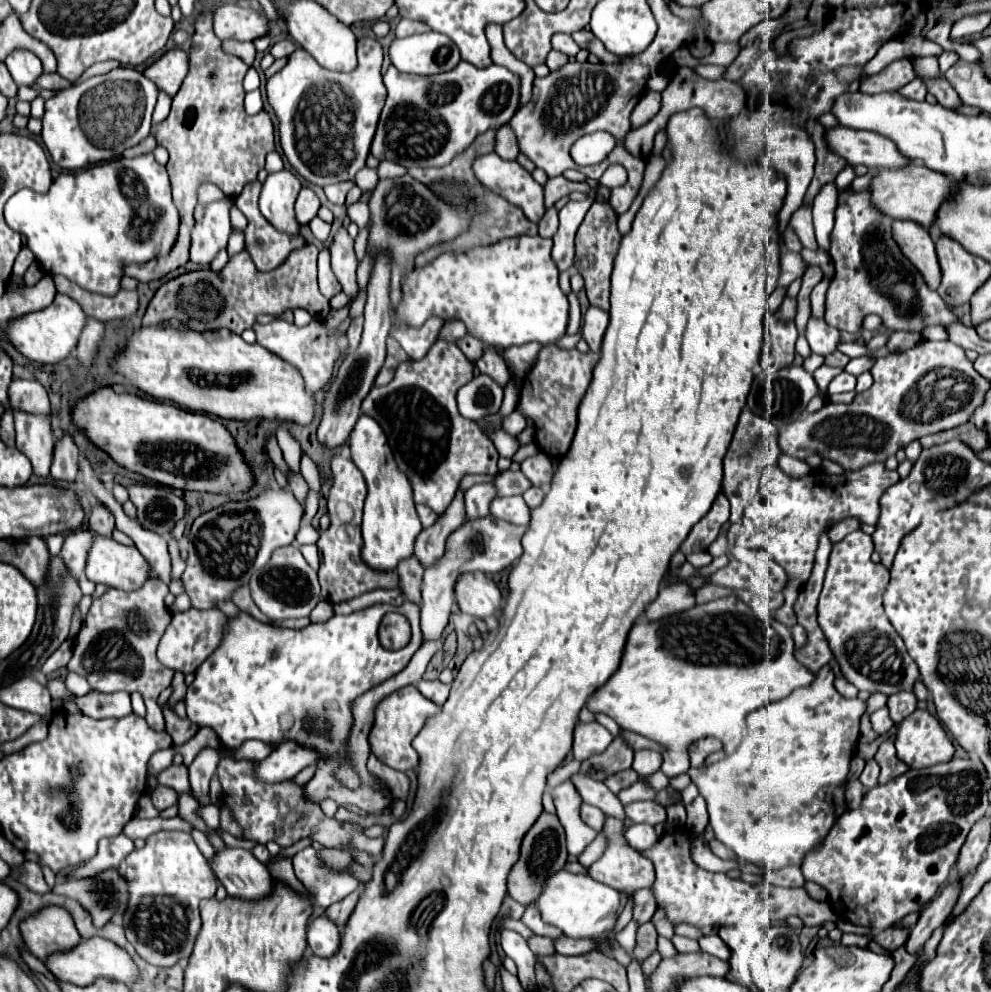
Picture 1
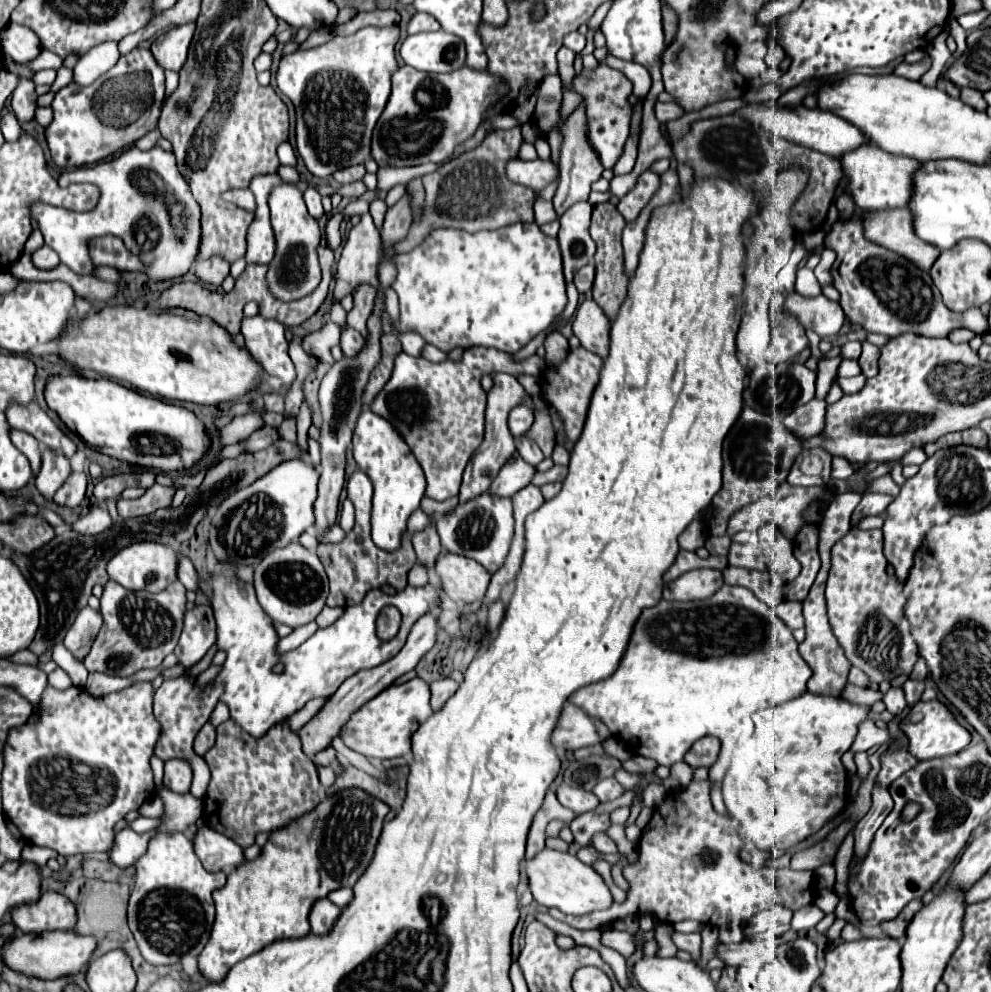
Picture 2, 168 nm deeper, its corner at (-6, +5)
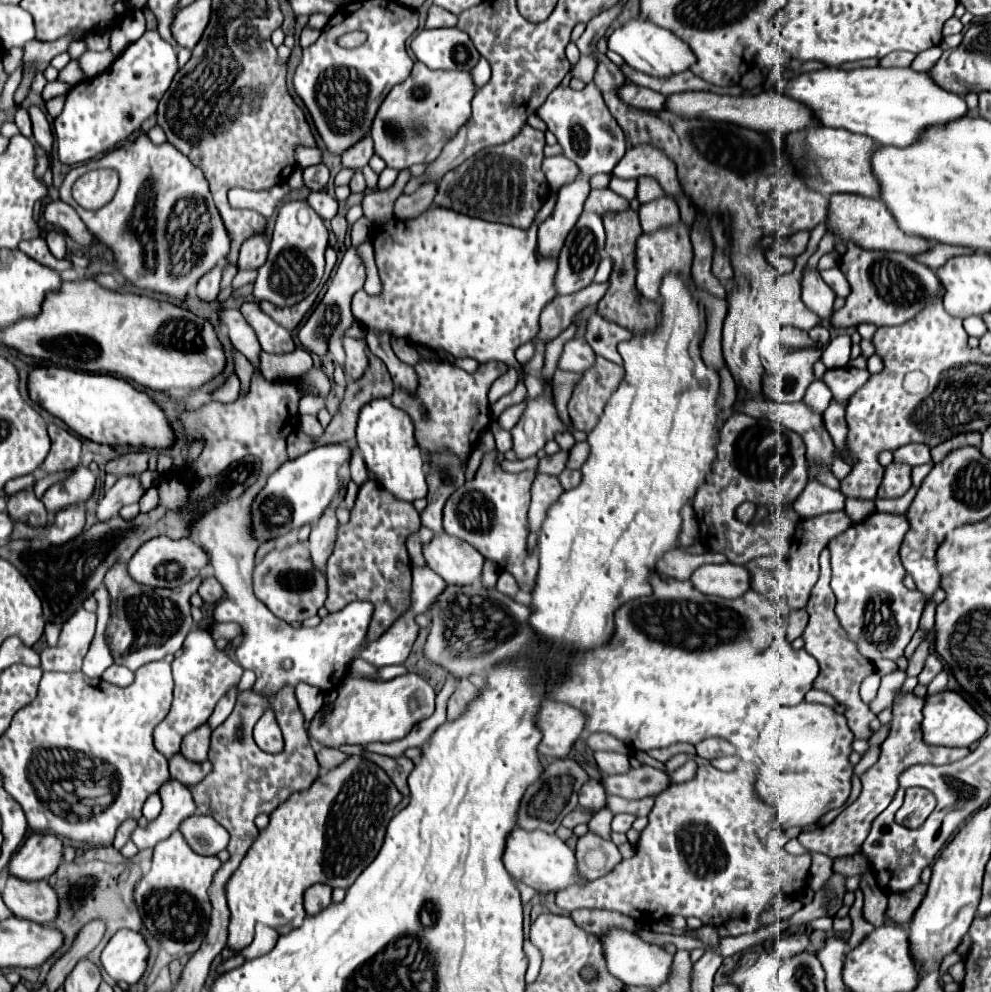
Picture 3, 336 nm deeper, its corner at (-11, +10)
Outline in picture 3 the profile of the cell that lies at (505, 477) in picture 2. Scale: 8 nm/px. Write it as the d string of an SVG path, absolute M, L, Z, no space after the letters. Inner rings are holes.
M559 451L555 455L547 455L539 461L539 473L547 473L547 475L559 475L565 465L567 465L567 457L569 451Z

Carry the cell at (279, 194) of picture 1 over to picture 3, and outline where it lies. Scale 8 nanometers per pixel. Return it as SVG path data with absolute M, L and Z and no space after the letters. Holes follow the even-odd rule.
M289 201L279 209L275 231L271 237L269 255L263 267L257 269L253 295L257 301L271 301L273 305L291 307L315 291L325 269L327 227L321 217L307 205L307 201Z

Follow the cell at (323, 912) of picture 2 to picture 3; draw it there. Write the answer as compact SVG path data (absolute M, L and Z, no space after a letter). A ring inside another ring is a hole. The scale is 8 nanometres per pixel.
M323 883L311 885L311 889L305 891L303 901L305 901L307 915L317 915L319 911L323 911L325 907L331 905L331 887L323 885Z

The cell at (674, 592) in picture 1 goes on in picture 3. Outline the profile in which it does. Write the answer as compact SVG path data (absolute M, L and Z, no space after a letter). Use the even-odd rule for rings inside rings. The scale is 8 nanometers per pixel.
M733 563L701 565L693 573L691 581L701 593L723 599L737 599L751 589L751 575L747 567Z

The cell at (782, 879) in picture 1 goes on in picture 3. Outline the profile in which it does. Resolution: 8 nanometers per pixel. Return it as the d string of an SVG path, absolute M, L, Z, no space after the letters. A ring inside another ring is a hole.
M901 689L895 693L891 729L889 729L887 739L881 743L879 761L861 775L861 783L863 783L861 795L851 805L845 805L843 811L835 817L835 821L829 823L827 827L819 827L819 829L813 829L813 831L803 831L797 839L799 839L799 843L805 849L829 855L831 859L857 853L861 849L869 829L871 829L873 819L883 809L887 809L887 805L893 801L893 795L895 795L895 789L897 789L897 779L899 779L899 775L905 769L909 769L915 763L947 765L947 763L963 759L969 753L969 749L935 747L935 745L927 745L923 741L923 731L921 731L921 721L923 721L923 713L921 711L923 711L923 705L925 705L925 699L915 697L913 693L901 693ZM829 827L833 827L833 829L829 829Z

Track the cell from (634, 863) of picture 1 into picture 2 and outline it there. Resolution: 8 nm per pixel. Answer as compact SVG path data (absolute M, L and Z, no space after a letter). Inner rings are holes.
M602 832L602 834L596 834L594 836L596 840L594 840L594 846L596 846L596 850L600 850L600 852L604 852L604 854L616 854L616 844L612 842L612 840L606 840L606 834Z

